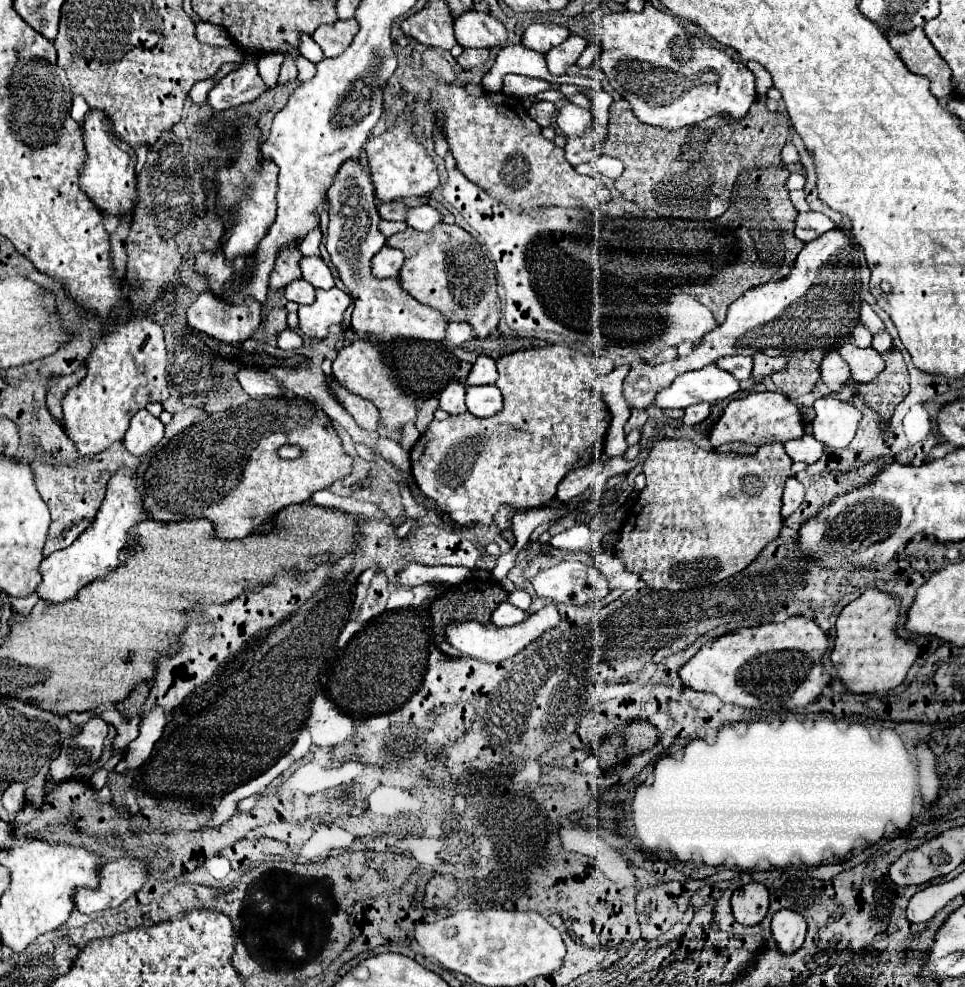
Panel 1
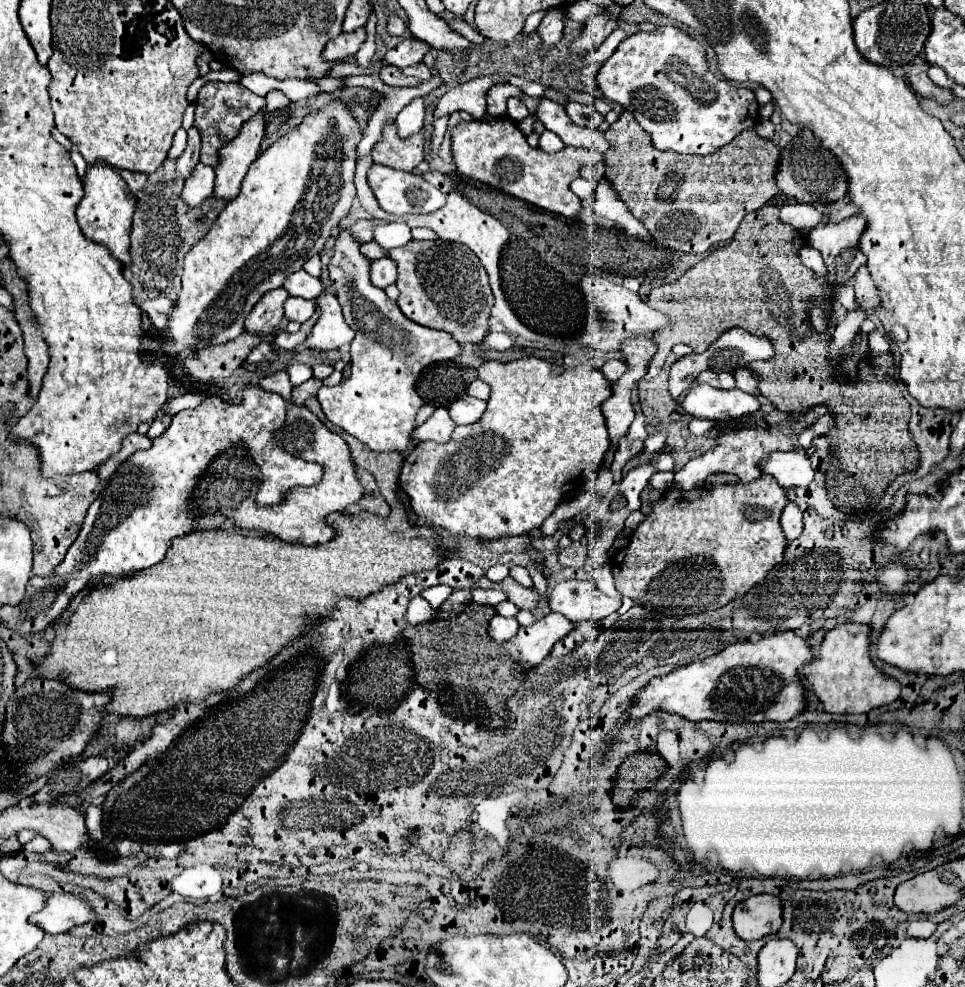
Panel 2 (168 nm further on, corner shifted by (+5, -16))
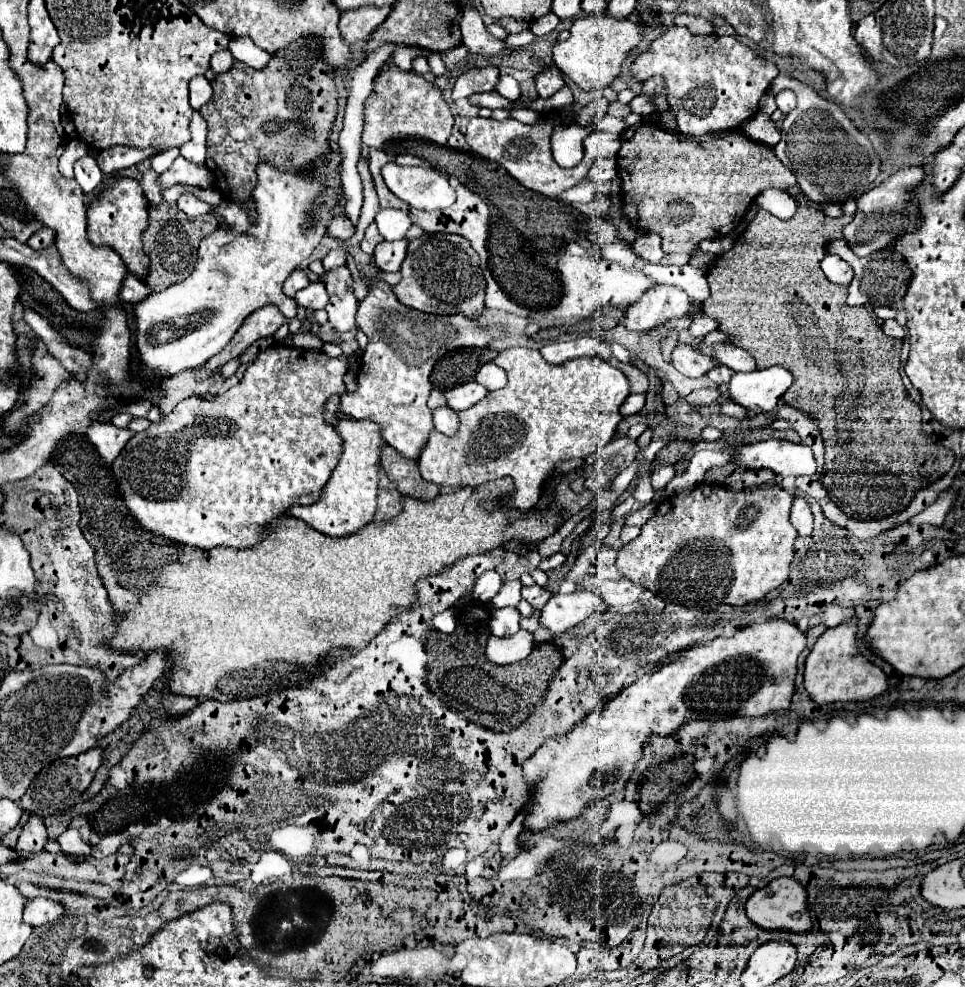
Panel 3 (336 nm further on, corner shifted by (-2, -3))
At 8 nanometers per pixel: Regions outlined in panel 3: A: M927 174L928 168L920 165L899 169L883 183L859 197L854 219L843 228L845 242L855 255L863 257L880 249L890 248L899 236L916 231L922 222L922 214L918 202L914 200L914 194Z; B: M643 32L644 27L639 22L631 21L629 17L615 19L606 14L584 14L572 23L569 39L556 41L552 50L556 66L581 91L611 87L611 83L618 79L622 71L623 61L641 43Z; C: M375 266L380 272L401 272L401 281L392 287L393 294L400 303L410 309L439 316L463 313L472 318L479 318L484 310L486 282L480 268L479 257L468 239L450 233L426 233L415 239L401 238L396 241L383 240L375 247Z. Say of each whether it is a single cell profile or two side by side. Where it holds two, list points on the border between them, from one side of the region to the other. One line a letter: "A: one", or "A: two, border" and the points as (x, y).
A: one
B: one
C: two, border (408, 240), (406, 253), (399, 267), (400, 270)

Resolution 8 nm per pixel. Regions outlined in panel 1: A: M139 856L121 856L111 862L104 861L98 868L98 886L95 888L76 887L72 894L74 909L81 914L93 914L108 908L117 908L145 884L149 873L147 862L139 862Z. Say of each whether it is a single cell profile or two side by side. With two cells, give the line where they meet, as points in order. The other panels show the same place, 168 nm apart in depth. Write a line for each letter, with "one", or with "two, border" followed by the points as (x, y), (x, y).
A: one

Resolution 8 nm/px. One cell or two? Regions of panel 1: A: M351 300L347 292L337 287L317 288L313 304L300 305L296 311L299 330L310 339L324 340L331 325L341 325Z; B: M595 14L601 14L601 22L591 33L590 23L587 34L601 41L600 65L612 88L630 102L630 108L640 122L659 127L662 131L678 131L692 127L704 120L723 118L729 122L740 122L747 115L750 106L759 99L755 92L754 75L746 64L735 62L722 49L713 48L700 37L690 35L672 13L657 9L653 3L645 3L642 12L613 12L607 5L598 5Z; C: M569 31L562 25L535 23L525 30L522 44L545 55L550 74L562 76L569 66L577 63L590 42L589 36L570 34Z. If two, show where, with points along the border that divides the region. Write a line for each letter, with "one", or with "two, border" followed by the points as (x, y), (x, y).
A: one
B: one
C: two, border (570, 34), (557, 44), (544, 54)

